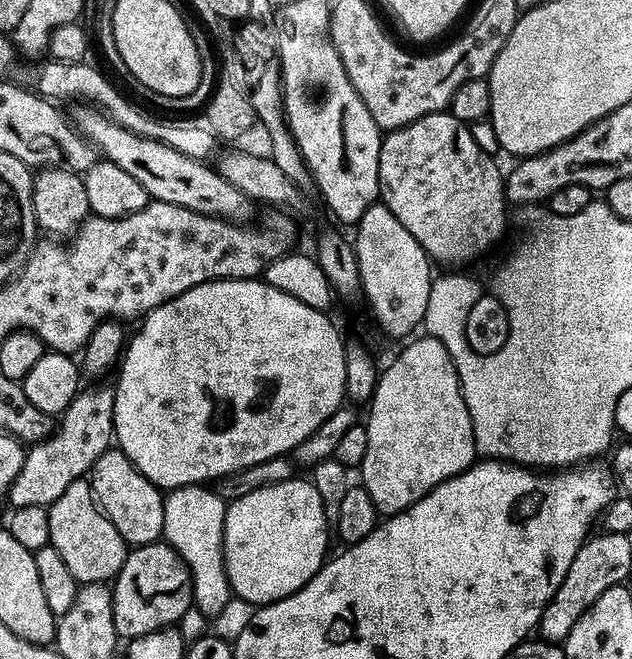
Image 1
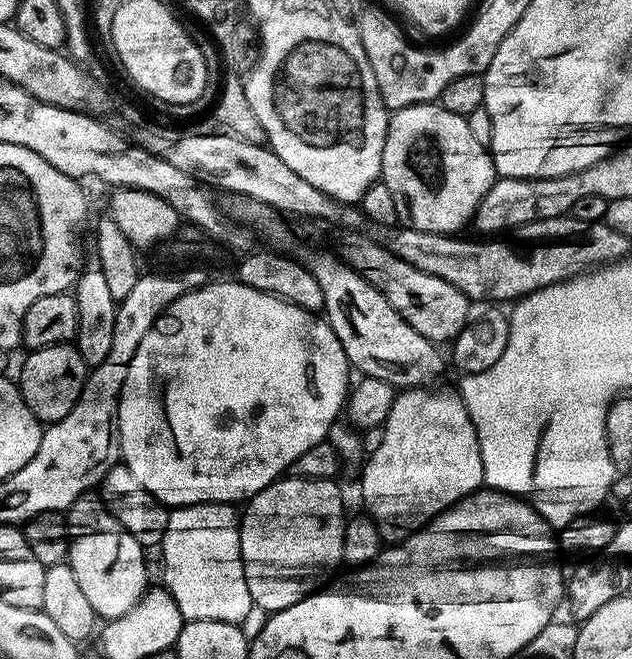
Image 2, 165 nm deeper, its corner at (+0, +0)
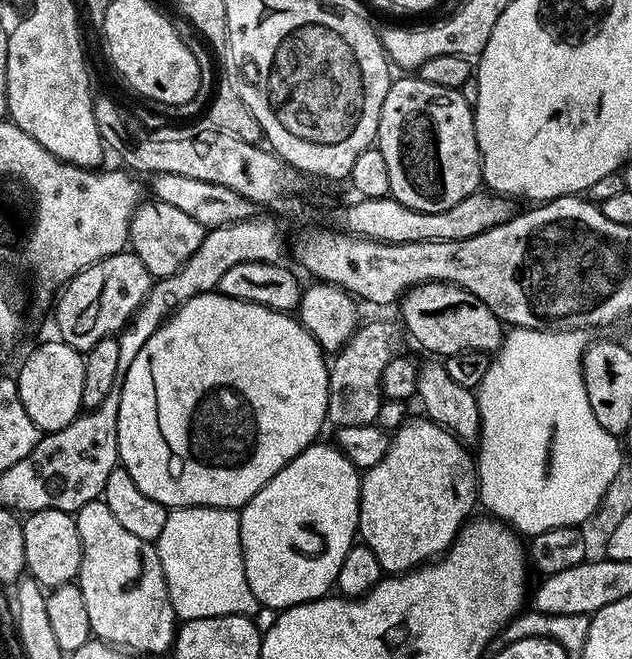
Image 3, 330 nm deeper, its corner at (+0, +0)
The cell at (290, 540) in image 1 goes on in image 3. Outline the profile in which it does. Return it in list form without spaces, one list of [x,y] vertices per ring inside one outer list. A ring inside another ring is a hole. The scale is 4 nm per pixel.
[[[317,442],[310,445],[306,450],[302,450],[302,454],[298,454],[298,458],[294,458],[282,470],[278,470],[278,474],[274,474],[274,478],[270,478],[270,482],[266,482],[262,486],[262,490],[258,490],[258,494],[254,494],[254,498],[250,498],[250,502],[239,509],[240,541],[242,542],[242,558],[246,570],[246,582],[254,594],[254,598],[261,606],[265,609],[276,608],[275,610],[283,610],[292,608],[295,604],[305,604],[311,600],[322,600],[333,591],[338,578],[338,569],[342,567],[342,558],[346,558],[346,550],[350,550],[350,546],[358,536],[361,479],[361,469],[355,468],[350,462],[350,458],[346,458],[346,454],[342,454],[335,443],[323,444],[323,442]]]

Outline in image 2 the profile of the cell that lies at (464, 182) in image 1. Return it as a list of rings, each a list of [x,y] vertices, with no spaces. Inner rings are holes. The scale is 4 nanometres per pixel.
[[[439,102],[410,104],[389,115],[386,142],[382,146],[380,180],[386,190],[390,190],[390,198],[394,198],[396,216],[404,219],[401,221],[407,227],[423,232],[459,233],[459,228],[467,224],[469,227],[480,199],[498,178],[491,151],[480,145],[475,130],[468,123],[465,117],[446,110]]]

